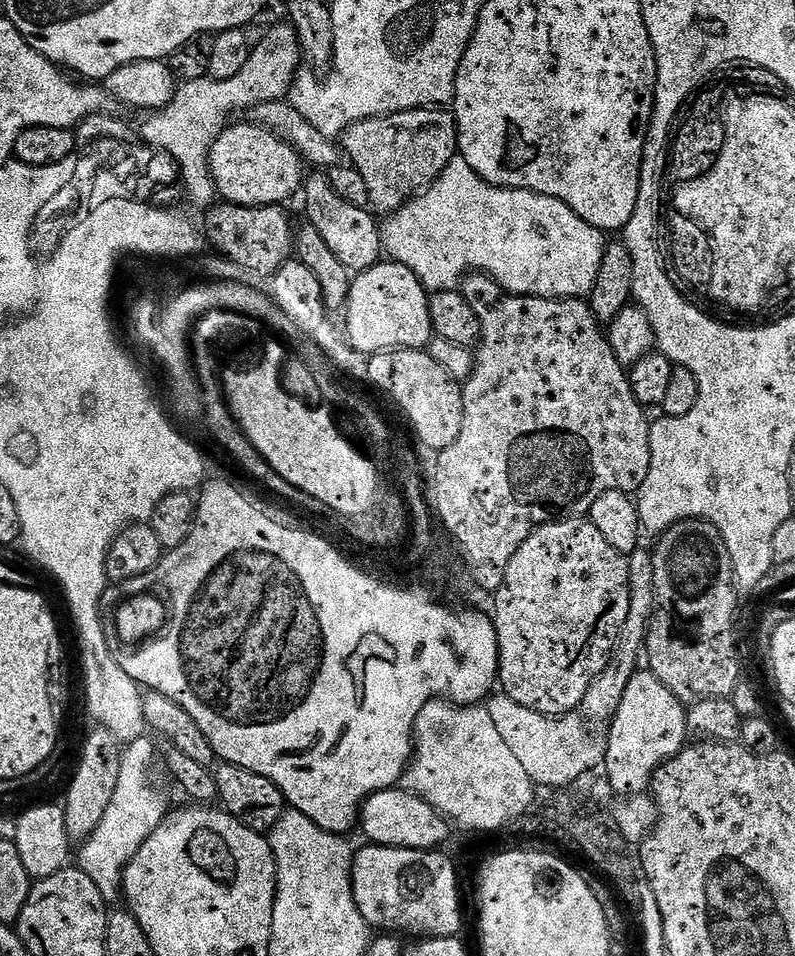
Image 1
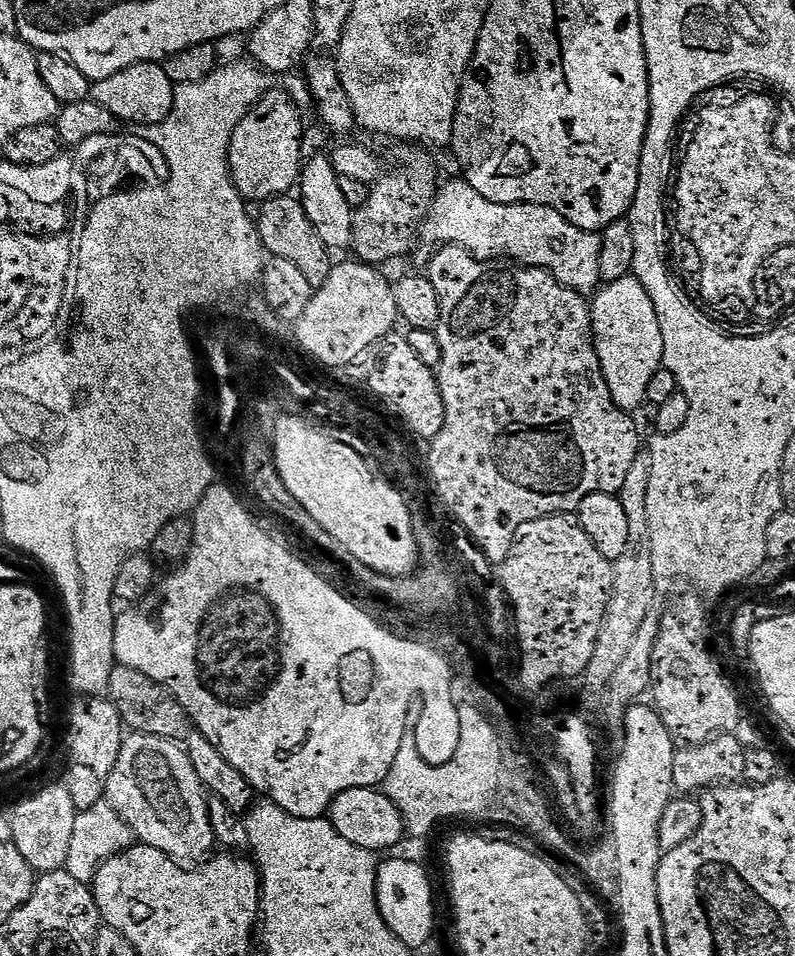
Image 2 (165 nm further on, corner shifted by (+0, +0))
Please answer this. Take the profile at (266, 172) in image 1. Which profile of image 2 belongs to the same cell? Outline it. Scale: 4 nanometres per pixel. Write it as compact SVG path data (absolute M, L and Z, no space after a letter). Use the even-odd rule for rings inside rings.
M269 90L267 94L242 118L242 122L234 130L232 141L228 147L228 169L232 172L232 181L236 183L245 201L263 202L272 196L283 196L297 187L302 167L302 141L305 121L300 121L300 108L284 92Z

